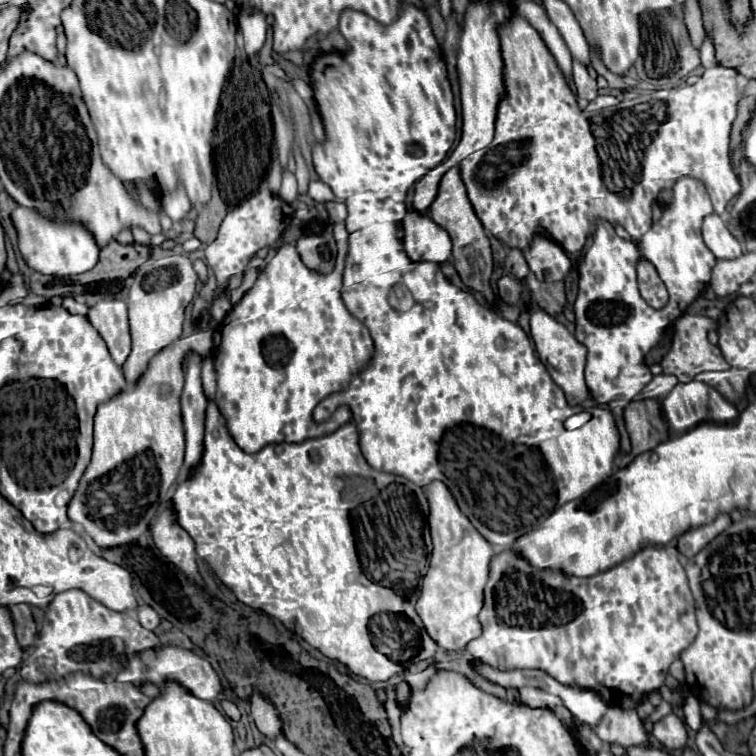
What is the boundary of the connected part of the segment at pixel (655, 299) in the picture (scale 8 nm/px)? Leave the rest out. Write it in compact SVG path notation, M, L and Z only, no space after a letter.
M639 261L637 277L639 277L641 297L647 301L647 305L651 305L653 309L663 309L669 297L667 297L667 289L663 281L659 279L655 267L651 267L651 263L647 261Z

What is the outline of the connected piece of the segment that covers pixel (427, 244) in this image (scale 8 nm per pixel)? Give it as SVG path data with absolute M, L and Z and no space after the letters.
M411 211L403 219L405 253L411 261L445 263L451 257L451 239L429 215Z

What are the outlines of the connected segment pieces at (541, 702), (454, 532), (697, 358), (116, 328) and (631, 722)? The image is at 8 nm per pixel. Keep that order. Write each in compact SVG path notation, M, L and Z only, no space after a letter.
M523 687L519 689L521 697L523 697L523 703L529 705L529 707L547 707L547 709L553 709L555 705L561 705L561 699L551 695L551 693L545 693L537 687Z
M443 483L427 485L427 499L431 505L429 527L433 539L433 555L429 571L423 577L421 595L415 609L423 621L425 631L441 651L461 653L471 639L481 635L481 623L477 615L483 607L483 587L489 579L489 563L495 551L459 511L453 495Z
M689 313L681 315L677 319L677 323L675 323L675 335L673 335L671 349L669 349L669 353L661 361L663 373L675 375L679 381L693 381L693 377L699 375L699 373L703 373L703 371L725 371L729 365L723 359L719 347L711 345L707 341L707 333L711 329L717 329L717 321L711 319L711 317L689 315Z
M101 301L87 313L89 323L99 331L117 365L123 365L131 353L131 335L125 301Z
M609 707L603 719L593 727L593 733L607 745L633 743L647 747L647 733L637 711L619 711L619 707Z

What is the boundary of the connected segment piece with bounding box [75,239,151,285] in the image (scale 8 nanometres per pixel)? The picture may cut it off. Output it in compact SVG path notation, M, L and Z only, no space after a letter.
M113 239L101 249L99 263L91 271L77 275L75 281L79 279L79 283L85 285L93 281L103 281L103 279L117 279L117 277L125 279L149 257L151 257L151 249L147 245L139 245L139 243L121 245Z

